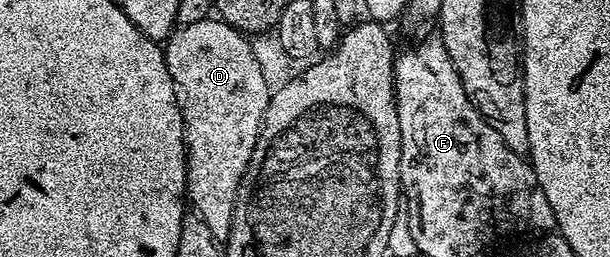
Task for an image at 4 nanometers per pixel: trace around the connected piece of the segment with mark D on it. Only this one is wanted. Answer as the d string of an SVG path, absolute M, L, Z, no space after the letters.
M210 17L203 21L195 21L186 27L178 26L173 34L169 36L163 47L167 69L171 73L173 83L177 87L177 93L181 100L181 116L185 122L185 190L187 192L187 199L191 204L192 210L199 217L203 217L203 222L207 224L207 229L211 229L211 233L218 241L224 241L229 237L231 217L235 213L237 190L241 184L243 173L251 161L251 153L257 144L257 138L261 132L261 122L265 120L265 110L269 104L271 94L271 86L269 87L268 81L265 80L265 71L261 68L261 63L257 60L257 55L253 52L252 45L245 39L248 38L242 32L236 31L231 24L224 23L219 17Z

